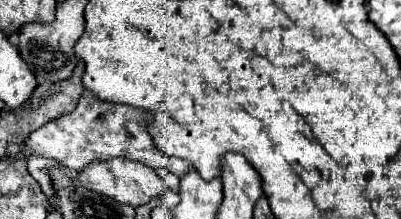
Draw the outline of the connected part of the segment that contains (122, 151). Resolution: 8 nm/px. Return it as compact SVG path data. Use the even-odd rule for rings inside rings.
M84 91L72 113L38 127L34 133L30 133L24 145L38 151L38 155L56 159L76 171L82 171L94 161L126 157L126 159L134 159L152 169L164 167L176 177L182 177L192 165L188 165L184 159L166 157L162 155L162 151L158 151L158 147L154 147L146 131L148 117L150 115L146 115L146 111L138 111L134 107L116 105L116 103L102 103L100 99L92 95L92 91Z

